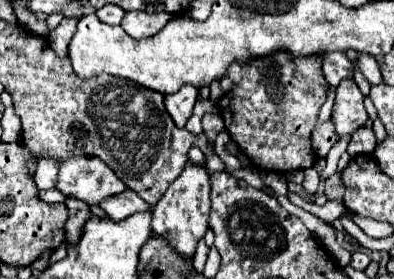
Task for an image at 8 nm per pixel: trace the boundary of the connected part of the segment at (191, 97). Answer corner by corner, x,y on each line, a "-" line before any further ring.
184,85
180,91
176,91
176,93
172,93
172,95
164,95
166,111
168,111
170,117
174,119
176,127
182,129
182,127
186,125
186,121
188,121
190,115
192,115
196,97
198,97
198,89
192,87
192,85

